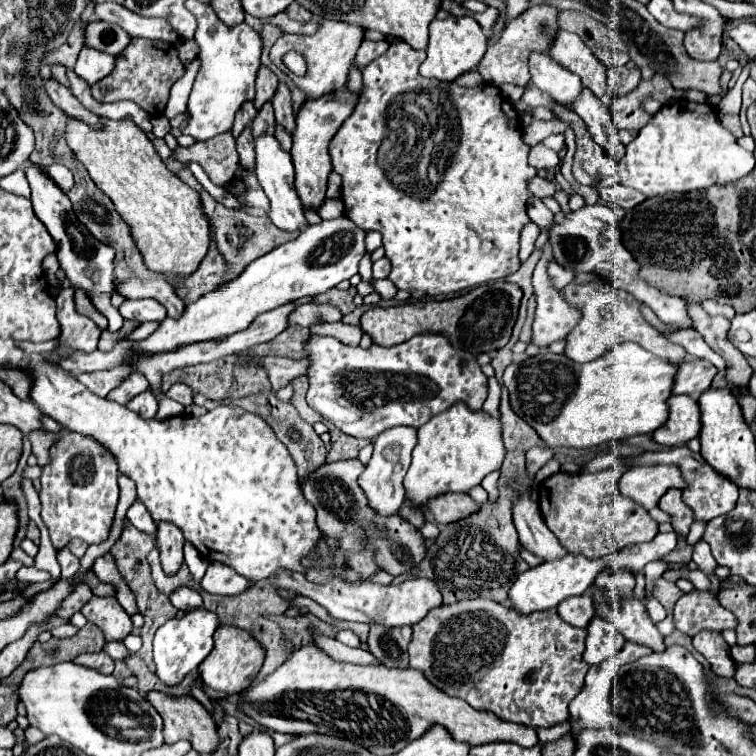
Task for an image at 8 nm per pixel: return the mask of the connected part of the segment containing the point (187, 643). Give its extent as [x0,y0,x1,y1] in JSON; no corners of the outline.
[154,609,218,687]

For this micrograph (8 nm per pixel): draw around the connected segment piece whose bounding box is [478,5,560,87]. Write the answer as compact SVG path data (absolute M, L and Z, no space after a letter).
M532 5L528 7L522 15L512 19L508 27L504 29L504 35L500 37L500 43L496 47L488 47L484 59L480 61L480 75L484 77L486 83L492 83L494 87L500 87L504 83L512 85L522 85L530 83L530 71L528 71L528 57L538 51L538 53L548 53L560 27L558 27L558 9L552 5Z

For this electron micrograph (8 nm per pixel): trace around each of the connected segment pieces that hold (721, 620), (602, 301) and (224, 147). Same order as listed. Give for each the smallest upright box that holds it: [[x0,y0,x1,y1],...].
[[674,591,736,637],[564,279,686,363],[174,131,240,187]]

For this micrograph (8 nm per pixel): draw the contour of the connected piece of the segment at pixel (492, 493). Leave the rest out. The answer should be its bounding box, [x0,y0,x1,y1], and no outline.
[481,469,501,501]

